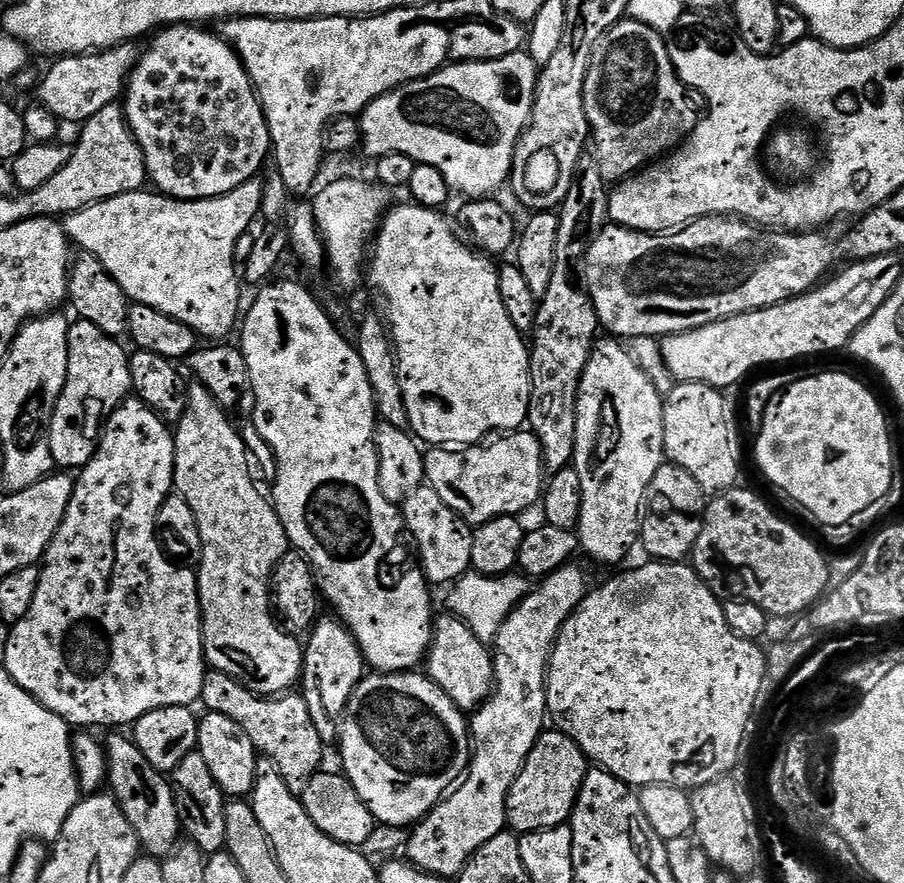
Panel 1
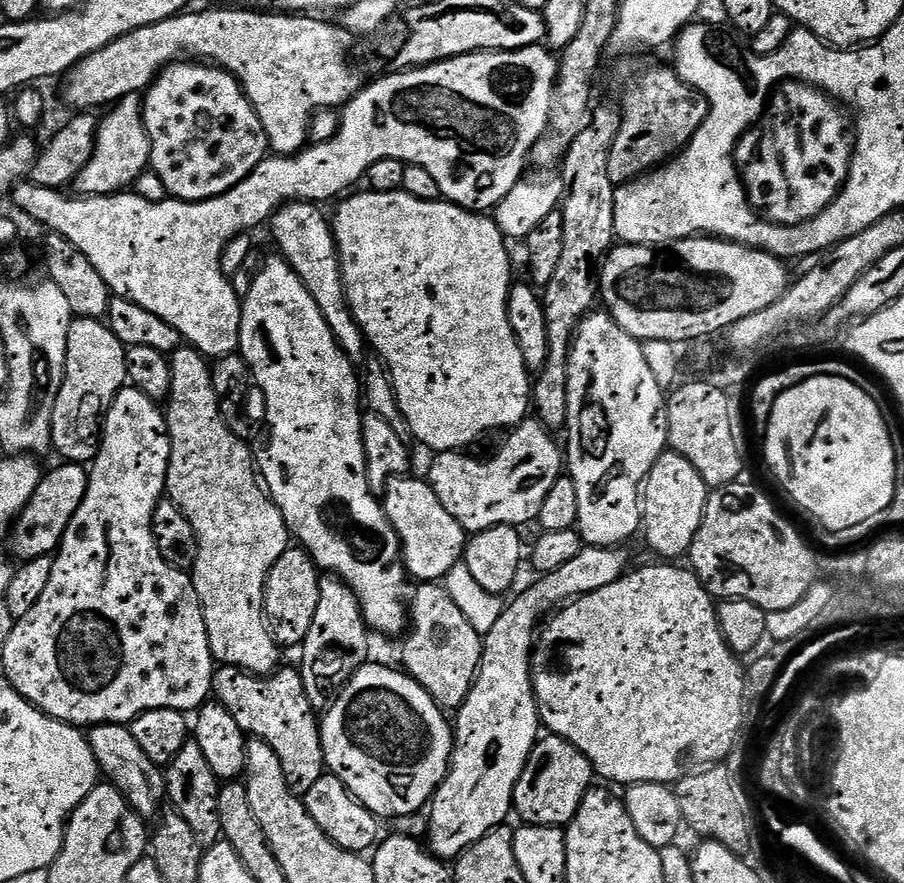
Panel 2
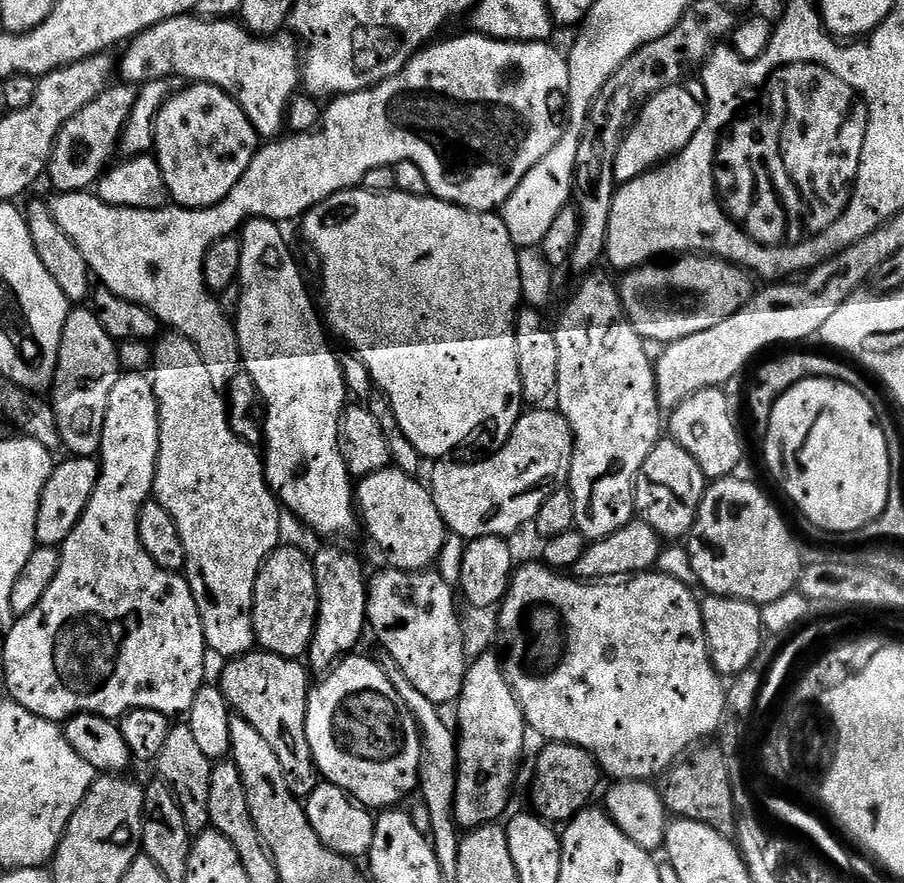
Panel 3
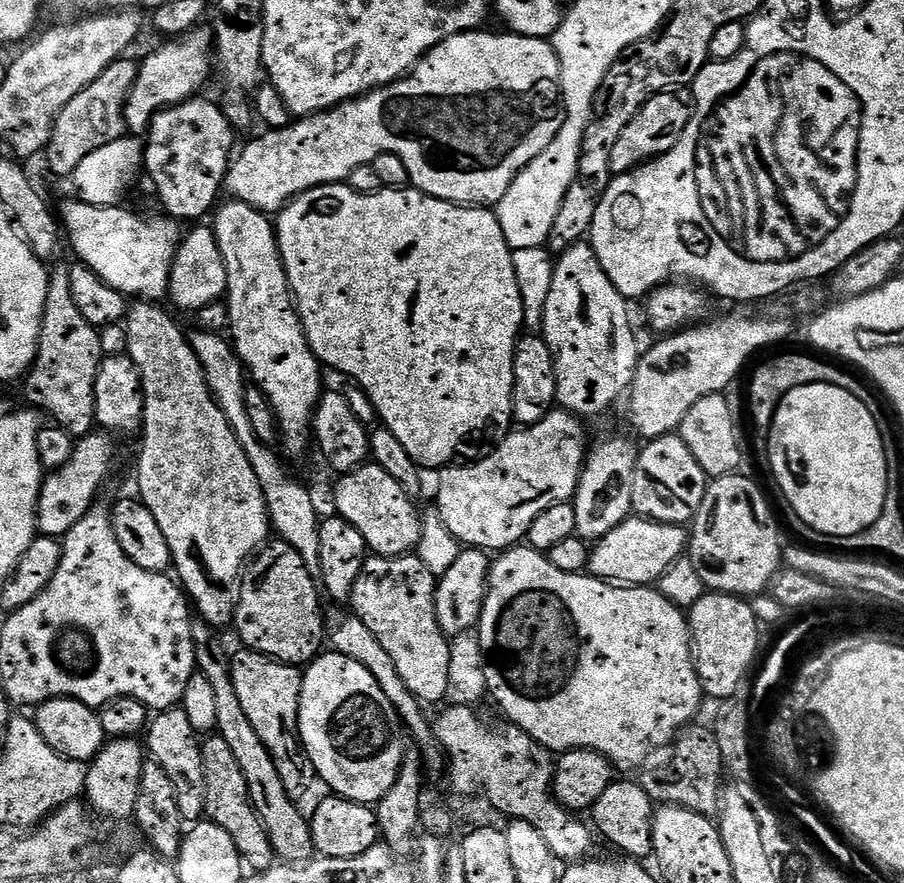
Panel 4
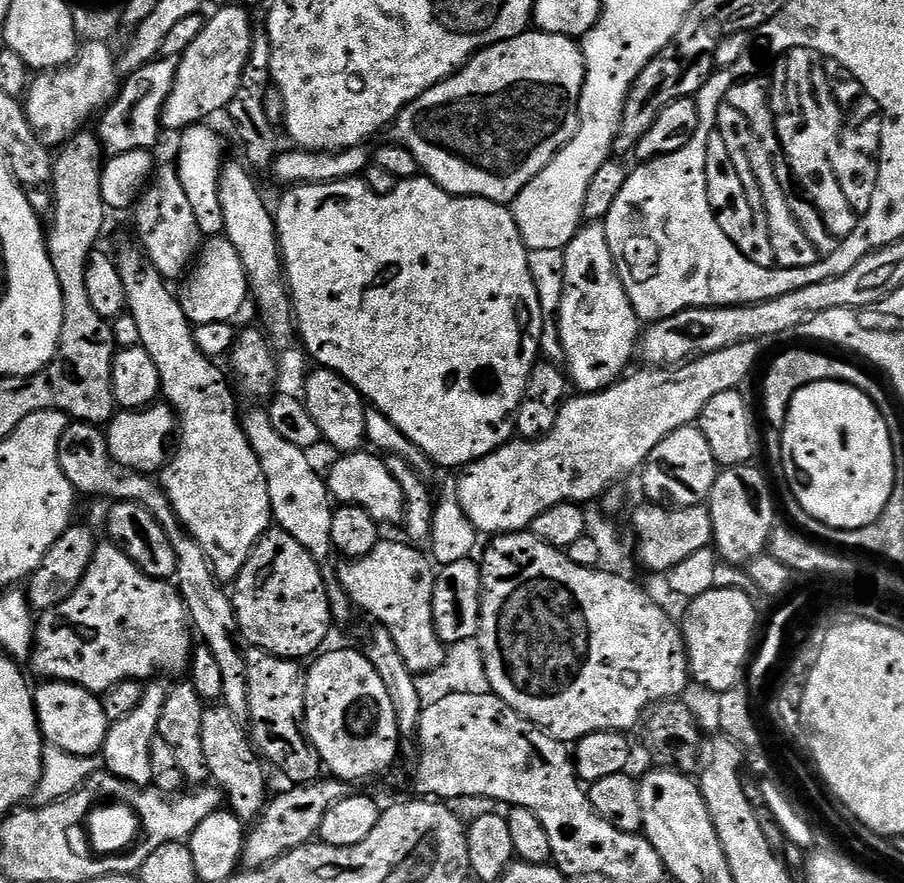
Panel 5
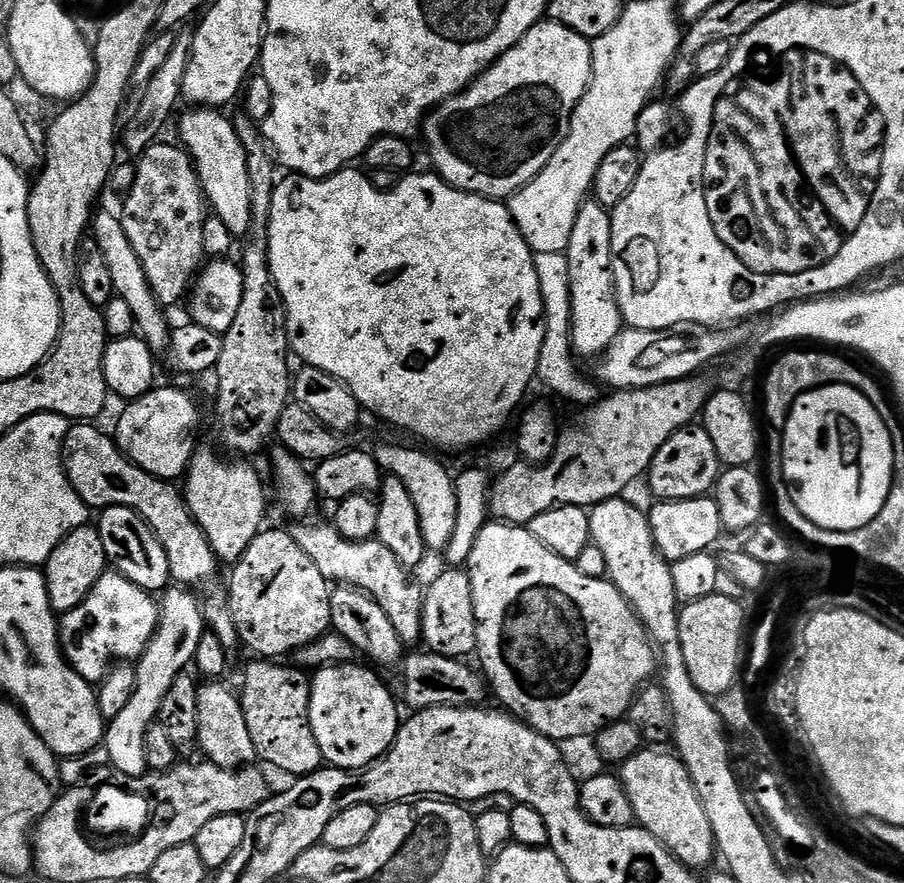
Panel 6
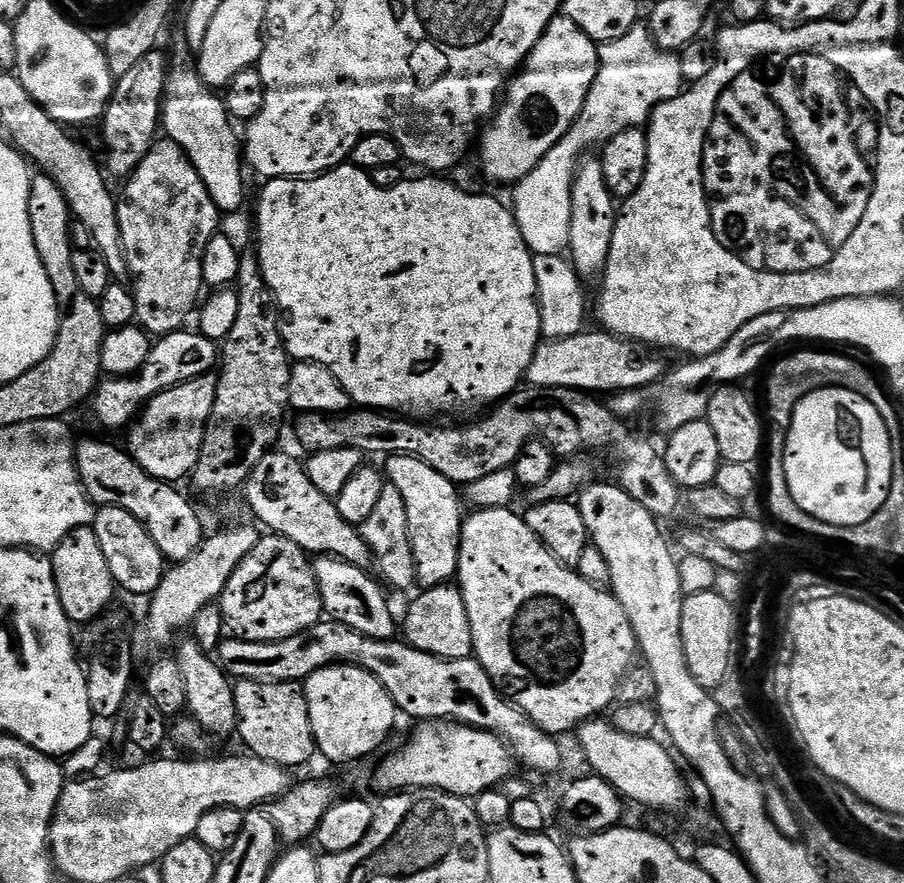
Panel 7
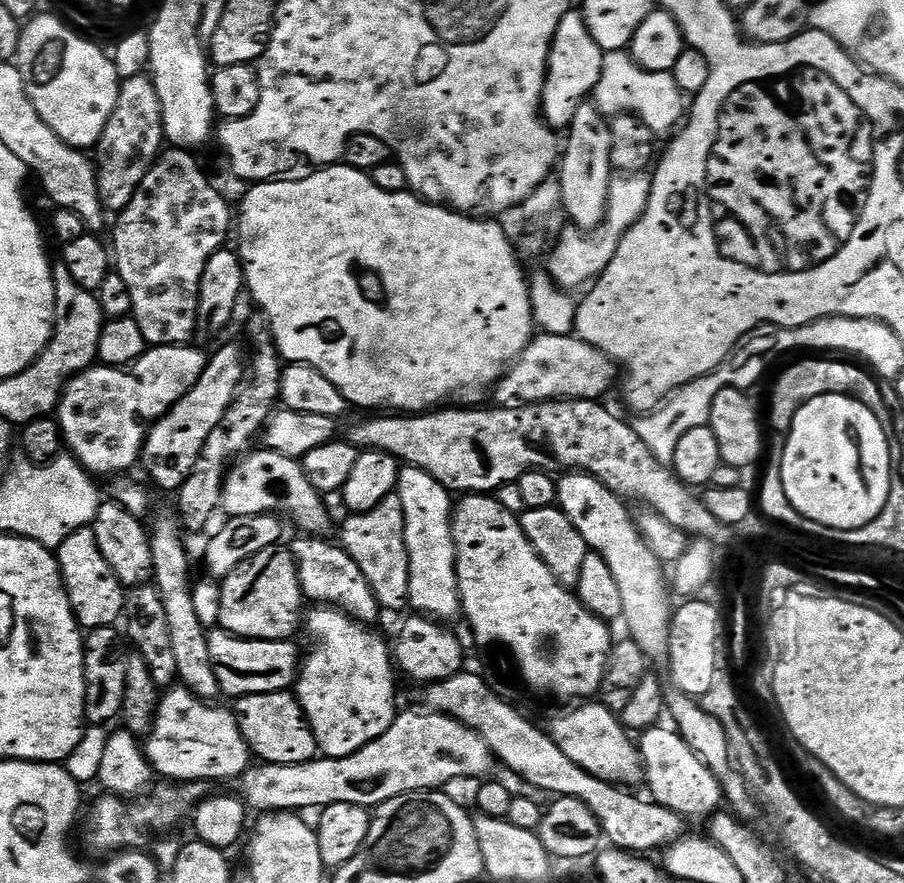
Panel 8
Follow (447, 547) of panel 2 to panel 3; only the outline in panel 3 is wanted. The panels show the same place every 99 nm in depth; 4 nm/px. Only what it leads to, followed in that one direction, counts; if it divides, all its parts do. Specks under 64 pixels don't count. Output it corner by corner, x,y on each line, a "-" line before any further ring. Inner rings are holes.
389,466
363,477
354,488
359,519
368,527
373,542
388,555
389,569
408,572
431,569
439,561
450,535
442,514
438,514
438,506
434,506
431,491
418,481
415,475

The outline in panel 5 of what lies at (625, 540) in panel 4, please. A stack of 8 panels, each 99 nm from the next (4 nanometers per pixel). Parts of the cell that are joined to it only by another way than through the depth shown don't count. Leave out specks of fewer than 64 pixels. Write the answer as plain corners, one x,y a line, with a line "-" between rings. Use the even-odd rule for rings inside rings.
647,507
638,509
632,516
632,528
636,531
636,548
640,551
642,567
668,574
680,563
712,544
712,523
707,507

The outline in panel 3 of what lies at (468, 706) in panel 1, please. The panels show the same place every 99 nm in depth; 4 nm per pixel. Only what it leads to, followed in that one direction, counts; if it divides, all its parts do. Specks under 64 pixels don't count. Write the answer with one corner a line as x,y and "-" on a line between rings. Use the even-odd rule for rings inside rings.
436,570
383,571
368,582
369,629
415,690
437,706
455,705
470,665
463,648
462,616
456,613
455,589

